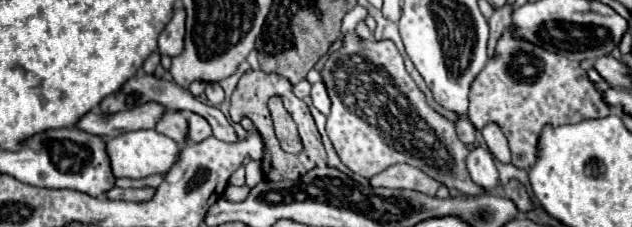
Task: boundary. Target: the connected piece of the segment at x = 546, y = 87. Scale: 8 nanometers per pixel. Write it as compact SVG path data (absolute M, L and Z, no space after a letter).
M507 26L497 42L495 54L489 60L489 64L483 68L483 72L473 80L471 94L469 94L469 120L477 130L483 130L487 124L495 122L505 138L509 140L509 148L513 154L513 166L521 170L529 170L539 156L539 138L547 124L551 126L565 126L565 124L577 124L591 118L605 118L609 116L609 106L603 100L601 92L595 88L595 84L587 78L587 72L581 70L579 62L573 62L561 54L549 52L521 36L517 36L513 26Z

